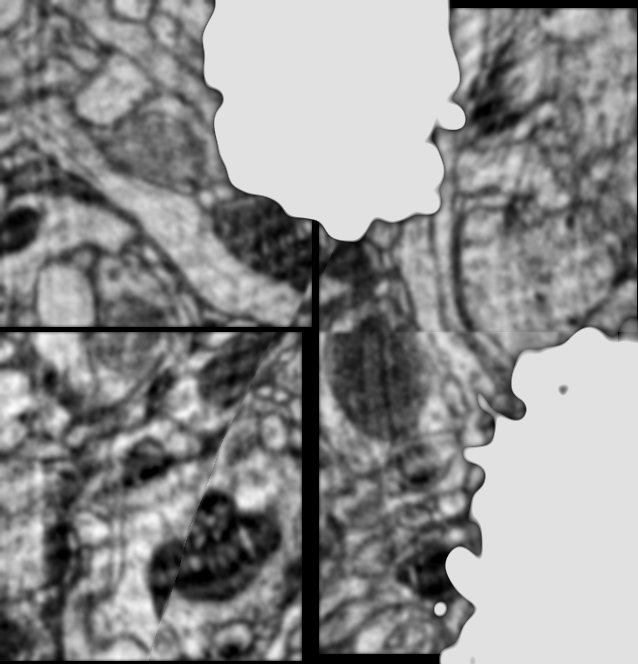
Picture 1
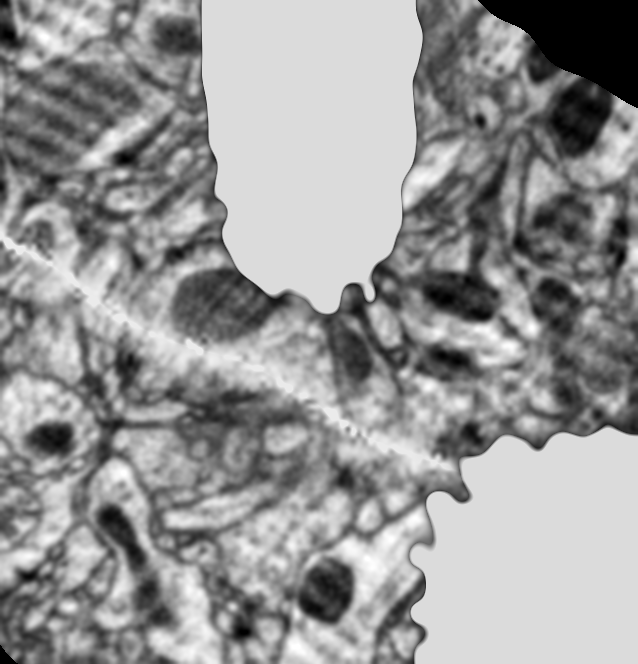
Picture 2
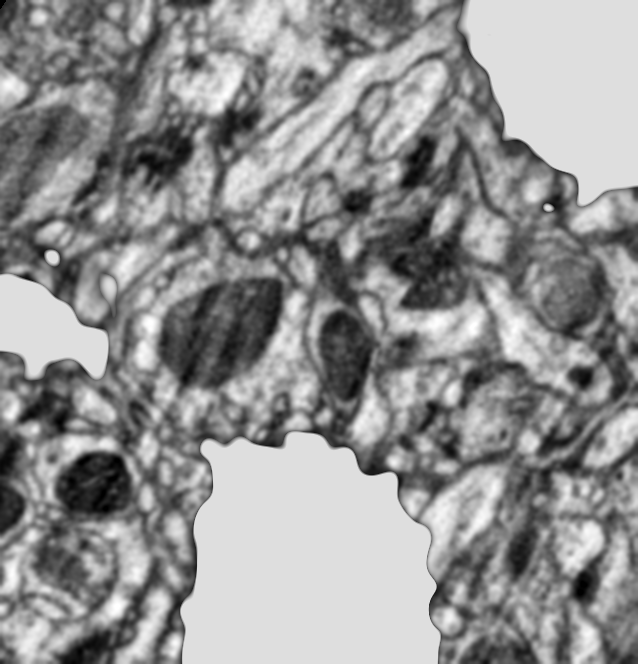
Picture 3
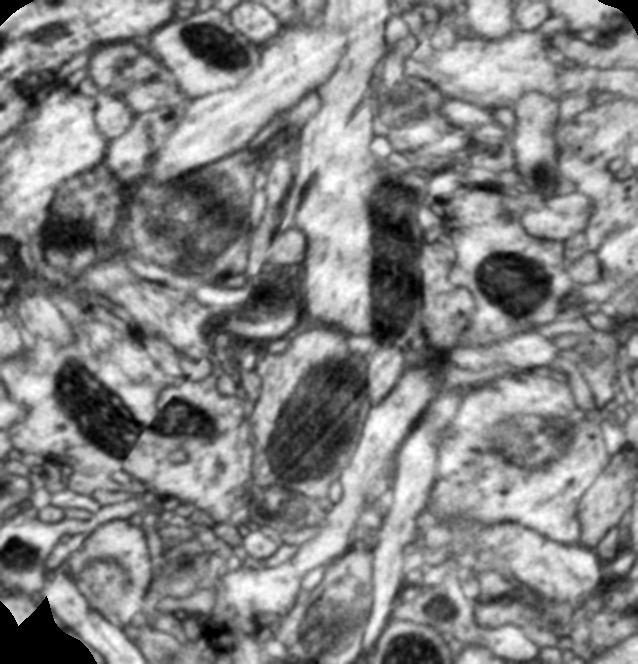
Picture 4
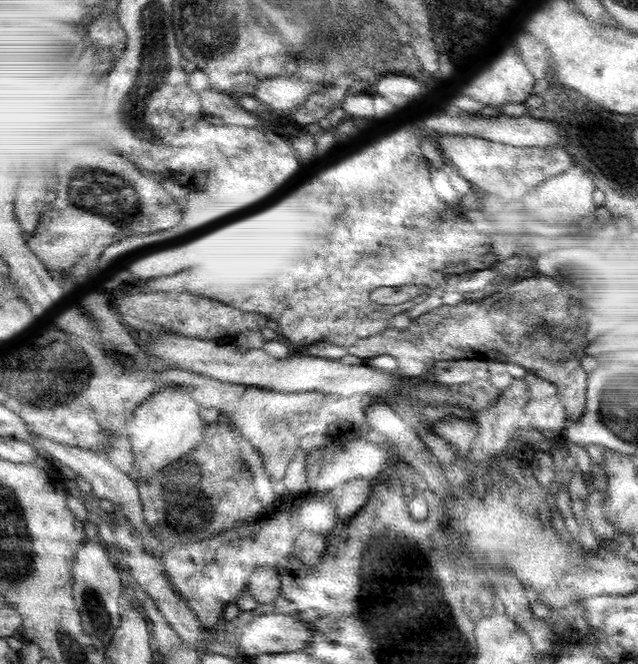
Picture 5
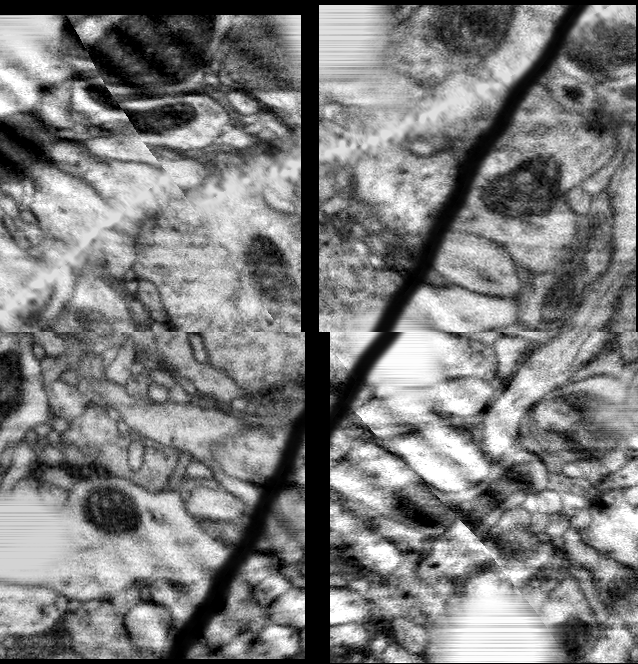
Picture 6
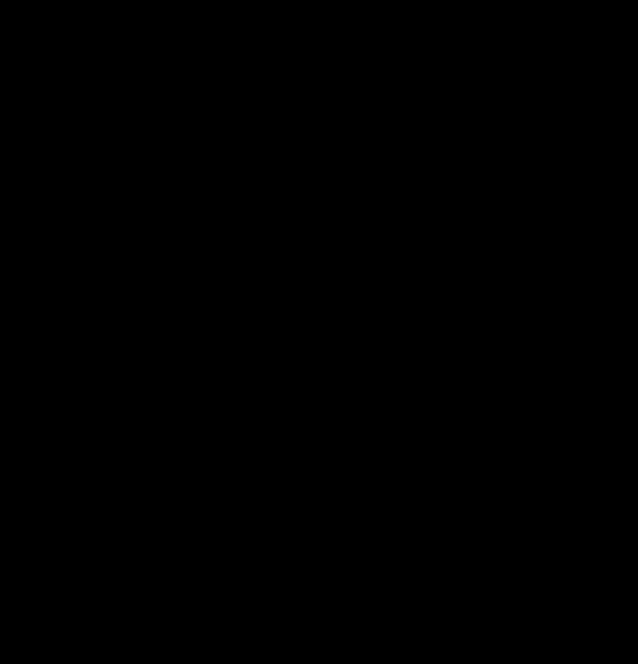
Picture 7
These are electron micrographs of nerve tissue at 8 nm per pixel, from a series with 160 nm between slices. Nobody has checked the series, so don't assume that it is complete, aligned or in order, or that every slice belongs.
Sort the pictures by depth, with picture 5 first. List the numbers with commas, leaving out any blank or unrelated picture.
5, 6, 2, 3, 1, 4

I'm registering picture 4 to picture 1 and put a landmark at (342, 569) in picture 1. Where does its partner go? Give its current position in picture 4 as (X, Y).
(158, 482)

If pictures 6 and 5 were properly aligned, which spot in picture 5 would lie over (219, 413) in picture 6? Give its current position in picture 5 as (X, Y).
(379, 369)

